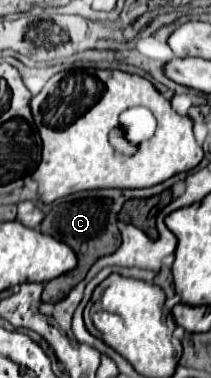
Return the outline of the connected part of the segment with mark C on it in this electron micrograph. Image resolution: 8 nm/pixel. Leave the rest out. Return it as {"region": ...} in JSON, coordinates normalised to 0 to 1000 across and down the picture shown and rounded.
{"region":[[[408,524],[408,529],[265,529],[227,545],[227,561],[209,566],[209,582],[190,593],[190,614],[227,619],[246,630],[275,630],[284,640],[332,646],[370,683],[370,704],[303,730],[227,746],[199,772],[209,799],[275,799],[294,794],[370,746],[398,741],[417,709],[474,683],[521,667],[540,667],[569,651],[569,614],[550,598],[550,566],[531,561],[531,529],[512,524]]]}

